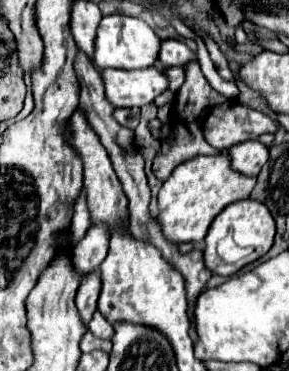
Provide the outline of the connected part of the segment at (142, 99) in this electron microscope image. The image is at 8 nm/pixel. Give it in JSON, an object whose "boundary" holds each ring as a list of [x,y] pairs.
{"boundary":[[[161,68],[147,70],[101,70],[105,94],[117,108],[133,108],[151,104],[169,86],[167,74]]]}

